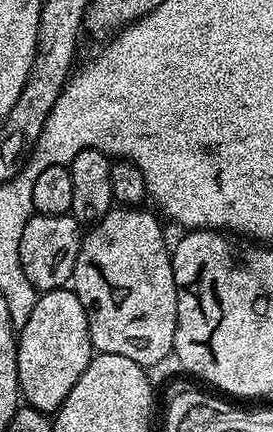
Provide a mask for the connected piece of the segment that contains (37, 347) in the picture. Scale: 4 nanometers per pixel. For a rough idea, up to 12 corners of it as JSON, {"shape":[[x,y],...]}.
{"shape":[[68,287],[41,292],[18,333],[23,400],[55,414],[93,356]]}

